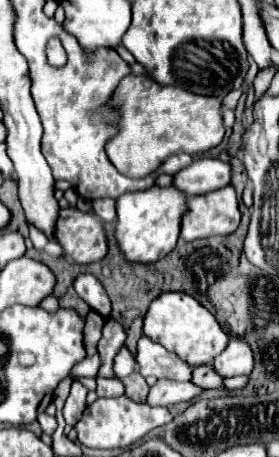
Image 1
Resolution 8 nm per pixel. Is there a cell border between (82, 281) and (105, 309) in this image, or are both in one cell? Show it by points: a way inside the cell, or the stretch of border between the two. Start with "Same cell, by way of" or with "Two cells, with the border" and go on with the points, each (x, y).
Same cell, by way of (90, 285)

